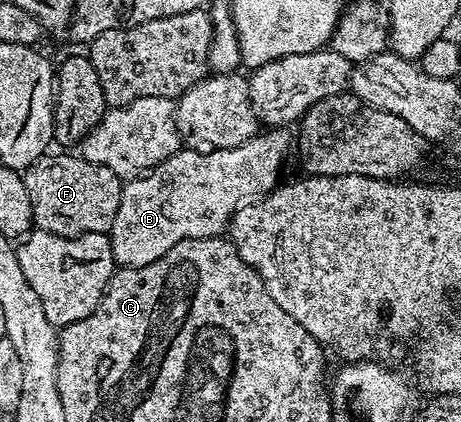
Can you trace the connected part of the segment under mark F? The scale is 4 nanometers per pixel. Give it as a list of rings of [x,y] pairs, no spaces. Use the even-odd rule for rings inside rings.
[[[45,153],[23,171],[26,192],[30,192],[33,223],[47,234],[56,234],[60,238],[108,234],[114,224],[114,216],[118,216],[122,180],[110,172],[110,168],[94,164],[75,153],[52,153]]]

